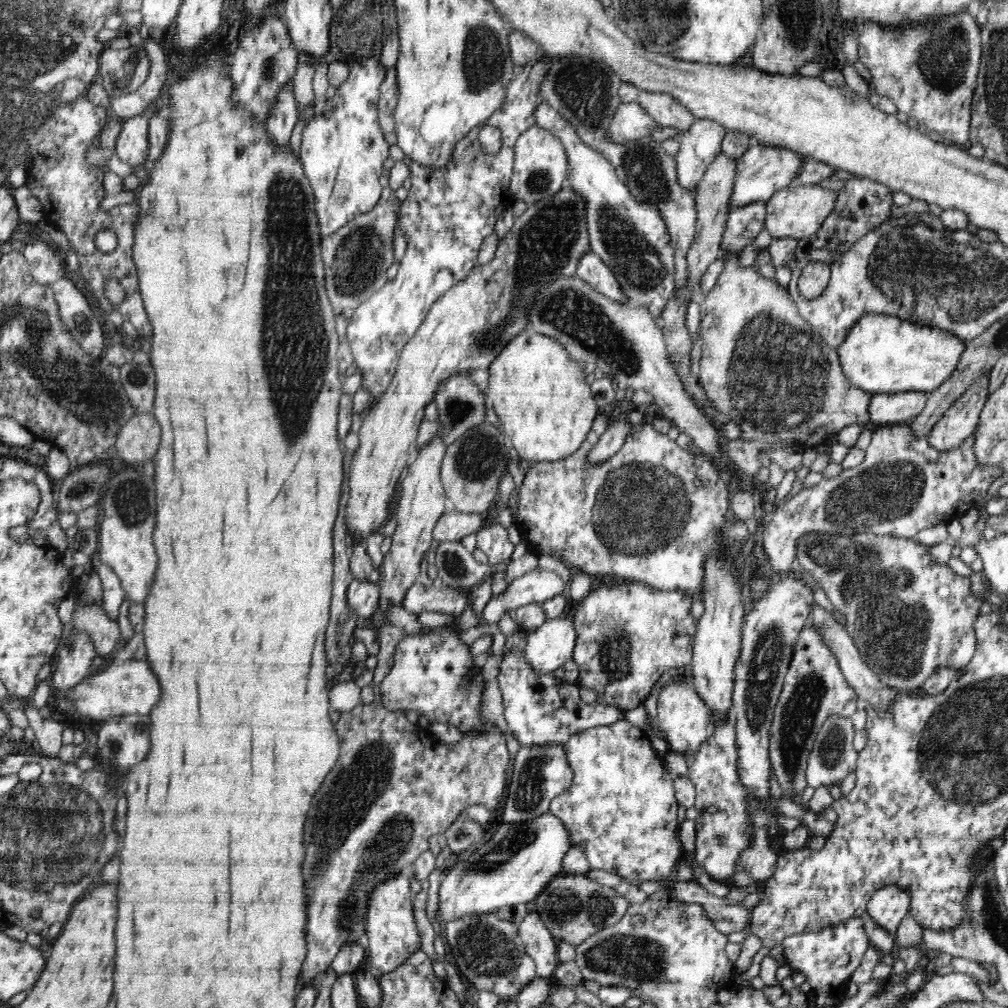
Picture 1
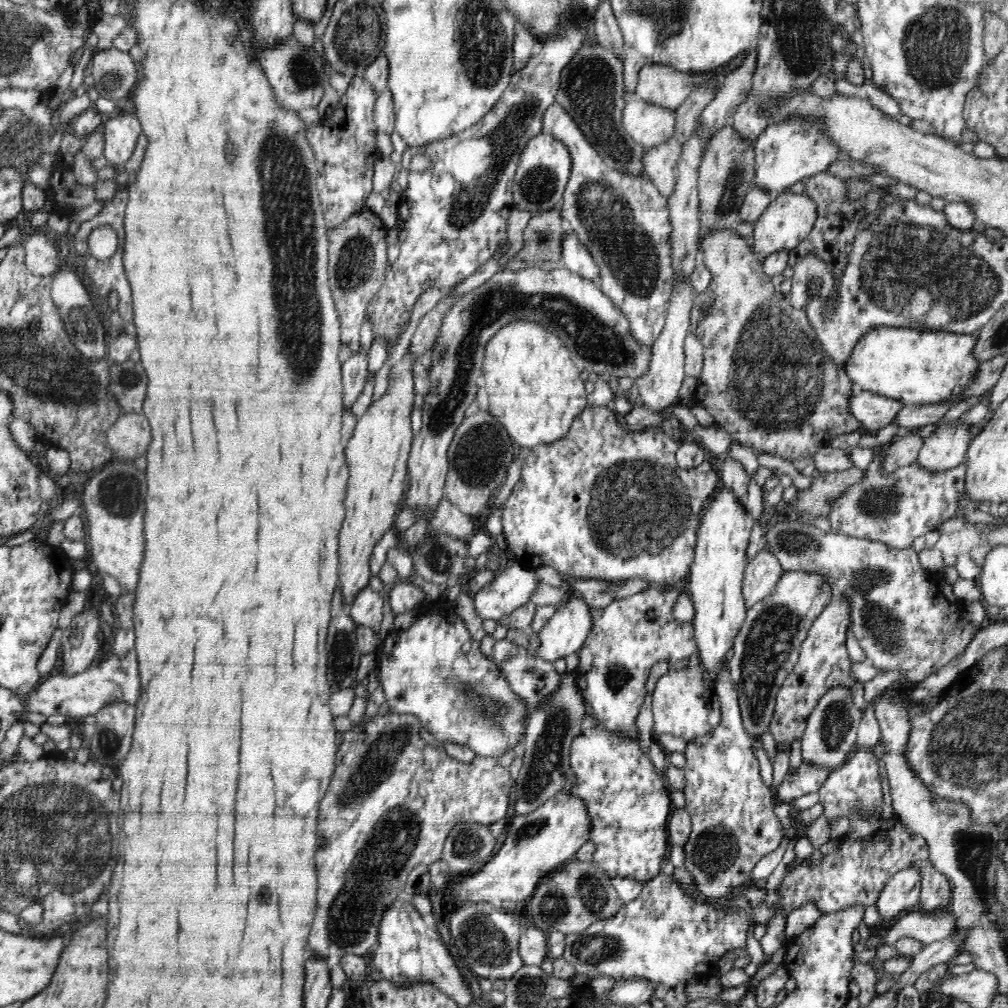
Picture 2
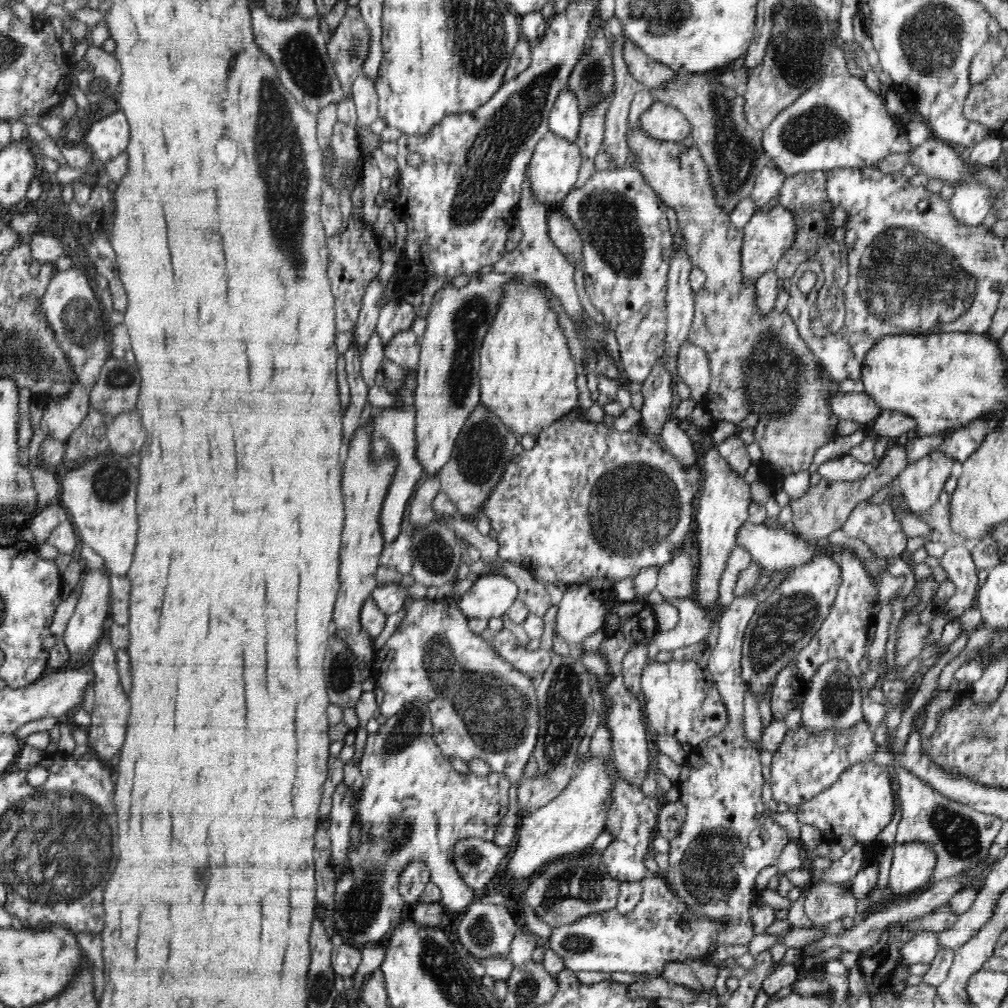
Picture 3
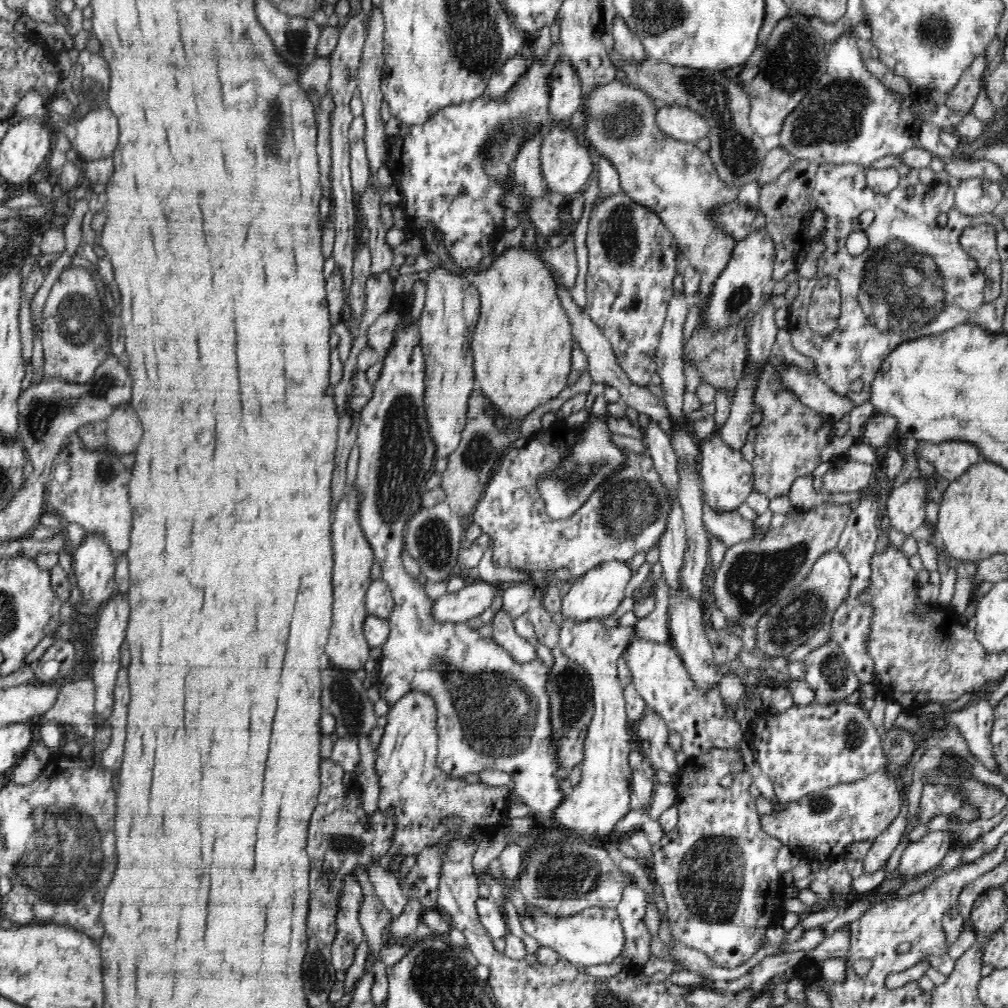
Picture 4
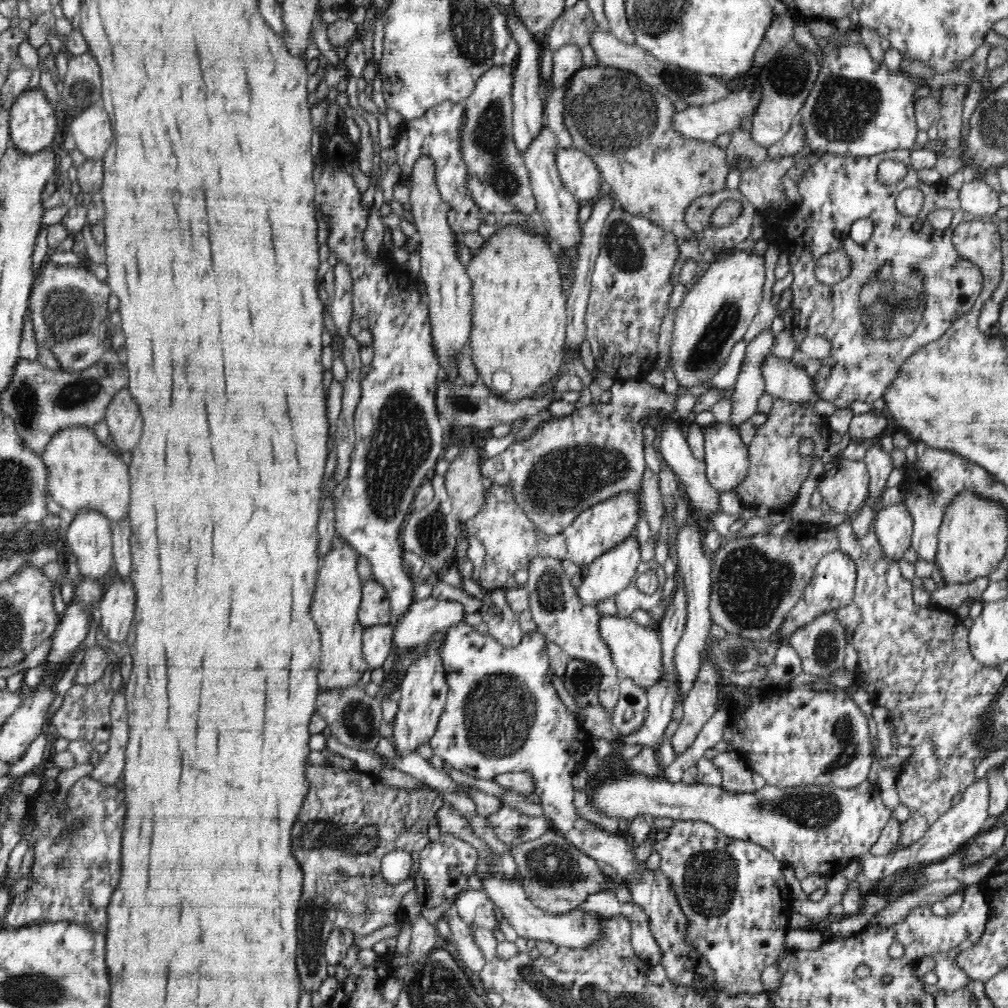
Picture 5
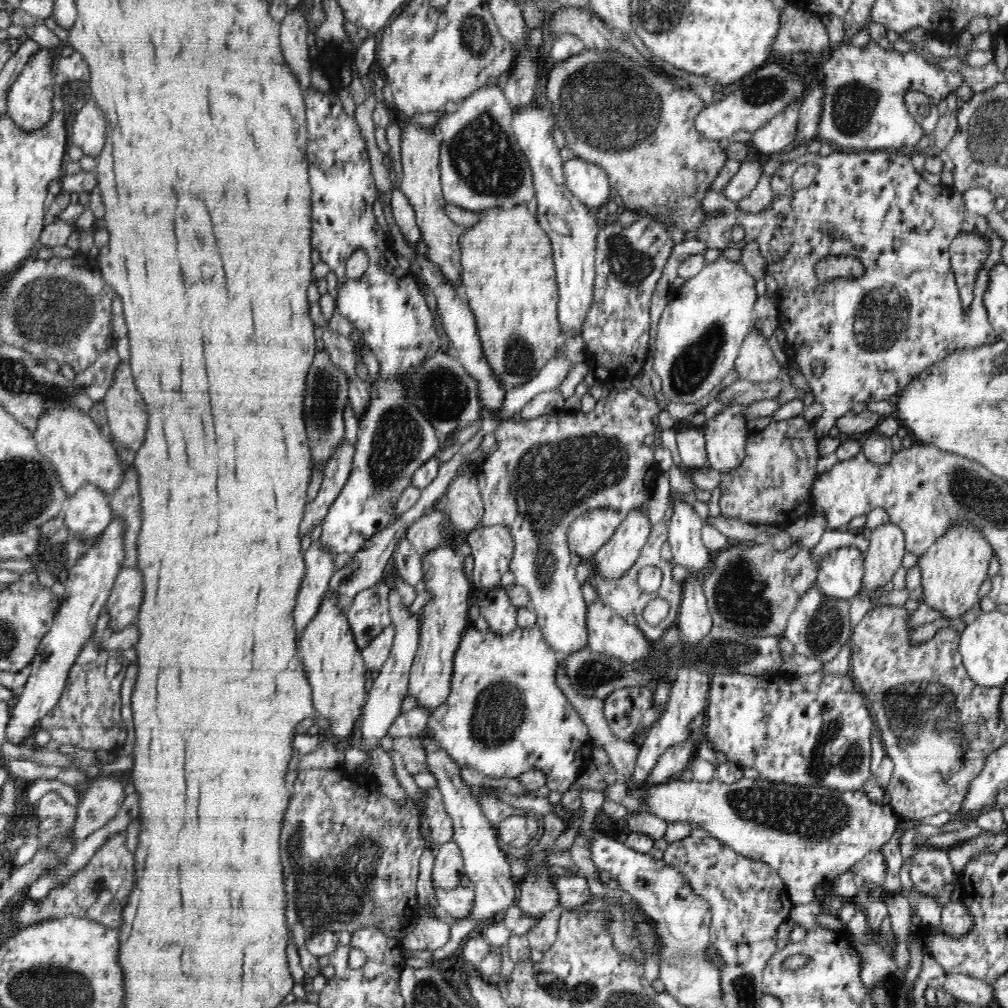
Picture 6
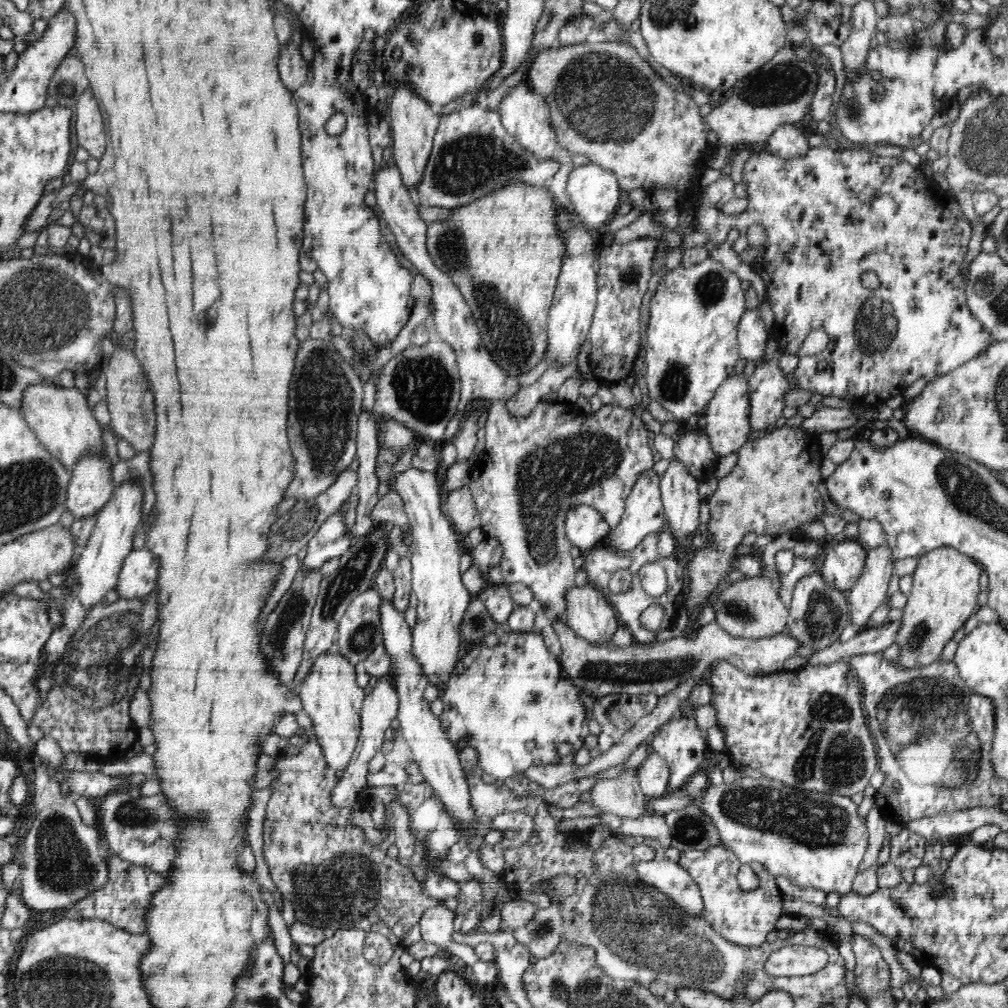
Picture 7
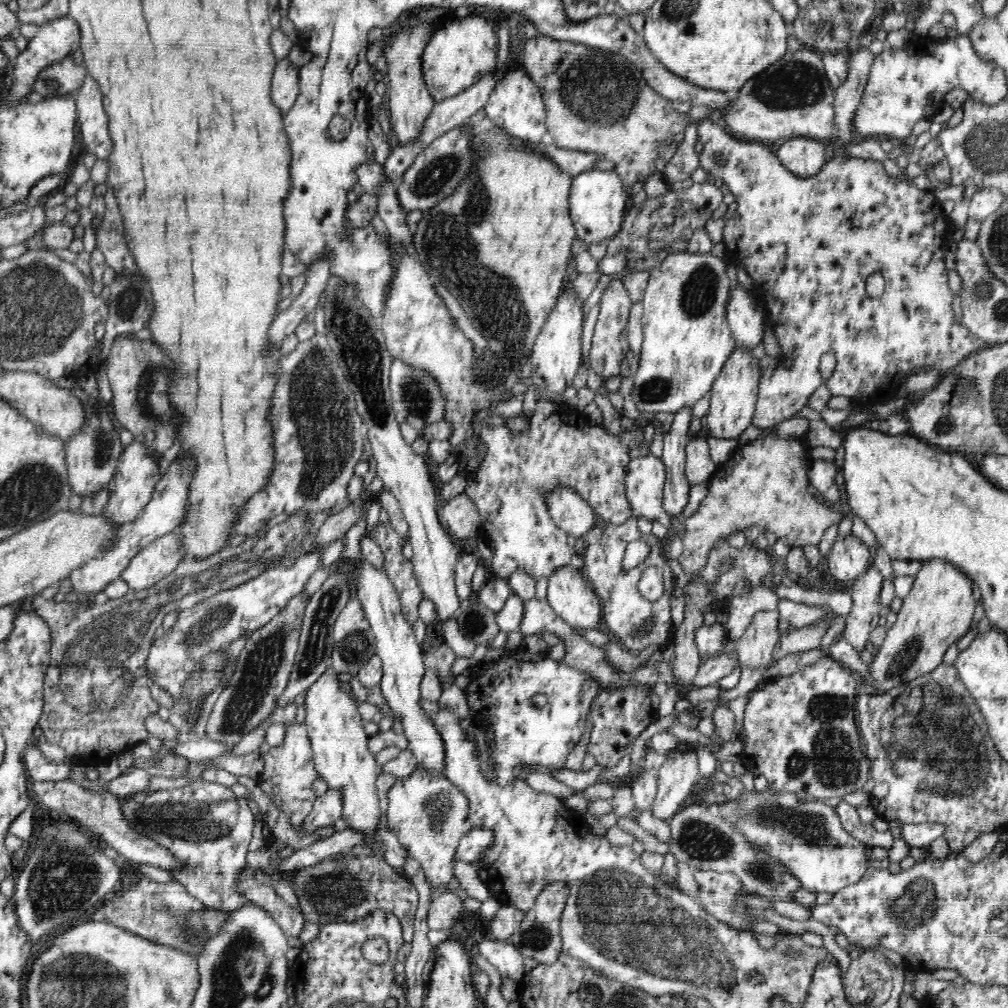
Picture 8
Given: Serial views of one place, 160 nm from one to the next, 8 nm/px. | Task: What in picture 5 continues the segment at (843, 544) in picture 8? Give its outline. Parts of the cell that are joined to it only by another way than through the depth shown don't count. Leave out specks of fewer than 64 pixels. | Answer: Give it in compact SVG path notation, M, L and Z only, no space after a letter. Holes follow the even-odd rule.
M839 549L826 554L817 564L813 578L805 589L804 595L796 606L788 612L788 616L784 618L784 622L780 624L780 628L774 637L782 643L787 643L791 634L798 630L802 625L811 623L819 614L838 610L852 603L855 596L855 587L857 584L857 574L860 568L856 562Z

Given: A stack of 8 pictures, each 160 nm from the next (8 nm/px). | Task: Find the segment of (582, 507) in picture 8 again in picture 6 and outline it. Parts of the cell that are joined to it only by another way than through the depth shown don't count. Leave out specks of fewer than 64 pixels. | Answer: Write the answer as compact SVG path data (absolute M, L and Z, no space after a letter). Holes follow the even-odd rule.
M597 508L583 513L567 531L570 553L578 555L583 561L591 561L596 552L612 538L624 517L614 508Z

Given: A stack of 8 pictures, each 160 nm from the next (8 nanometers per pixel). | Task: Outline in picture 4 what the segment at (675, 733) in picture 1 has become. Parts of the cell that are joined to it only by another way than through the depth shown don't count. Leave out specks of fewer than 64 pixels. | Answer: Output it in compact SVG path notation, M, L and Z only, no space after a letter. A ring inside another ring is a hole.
M634 630L623 652L635 689L646 703L646 712L656 711L670 731L680 733L682 751L692 759L710 748L738 748L743 733L739 721L725 714L718 683L712 690L701 692L695 687L687 668L672 643L659 644L641 638Z

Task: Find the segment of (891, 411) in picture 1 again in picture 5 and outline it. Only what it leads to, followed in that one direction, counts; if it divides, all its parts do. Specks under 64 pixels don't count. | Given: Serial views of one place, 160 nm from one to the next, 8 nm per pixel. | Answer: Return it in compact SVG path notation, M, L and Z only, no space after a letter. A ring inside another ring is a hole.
M772 352L761 360L761 377L765 384L765 393L773 398L798 404L819 400L807 370Z

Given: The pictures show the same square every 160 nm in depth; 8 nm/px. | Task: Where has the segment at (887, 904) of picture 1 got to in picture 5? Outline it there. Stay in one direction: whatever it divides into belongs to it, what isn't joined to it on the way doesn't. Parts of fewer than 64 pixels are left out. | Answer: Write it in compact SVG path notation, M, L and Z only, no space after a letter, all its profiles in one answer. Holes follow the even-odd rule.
M984 777L978 782L973 782L971 786L962 794L960 801L951 806L927 831L920 840L913 842L910 846L889 851L887 854L876 856L868 853L860 858L860 880L879 881L890 880L898 872L912 868L920 868L932 863L939 863L950 855L958 852L968 842L970 842L979 831L991 822L988 807L990 797L990 786L988 777Z

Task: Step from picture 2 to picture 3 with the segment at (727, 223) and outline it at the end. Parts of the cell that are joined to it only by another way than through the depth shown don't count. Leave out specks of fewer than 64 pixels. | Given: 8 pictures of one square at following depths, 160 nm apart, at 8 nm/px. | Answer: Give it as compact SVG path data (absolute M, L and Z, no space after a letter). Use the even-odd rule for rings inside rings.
M704 73L679 74L669 83L668 86L664 86L664 90L656 90L652 95L655 101L672 105L686 115L690 121L693 144L700 150L701 158L708 168L716 201L720 207L724 207L724 210L730 212L740 200L751 196L756 178L762 172L762 168L768 166L770 162L770 158L765 154L762 146L762 132L755 131L746 120L746 115L744 115L746 100L741 90L723 86L719 84L718 79Z

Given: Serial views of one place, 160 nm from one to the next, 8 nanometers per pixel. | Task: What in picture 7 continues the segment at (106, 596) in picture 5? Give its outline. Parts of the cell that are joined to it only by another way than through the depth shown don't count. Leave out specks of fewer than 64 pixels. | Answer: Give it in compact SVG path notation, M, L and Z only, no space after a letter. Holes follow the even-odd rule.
M148 549L132 550L122 566L116 590L119 598L142 598L157 588L161 562Z

